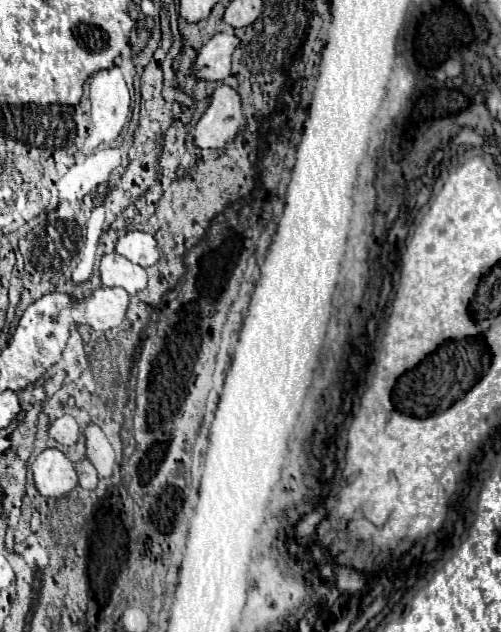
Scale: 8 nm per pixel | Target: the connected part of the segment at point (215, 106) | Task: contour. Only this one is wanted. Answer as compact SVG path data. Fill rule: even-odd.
M219 86L211 104L195 126L195 144L199 148L225 148L245 130L245 116L241 114L241 96L231 86Z

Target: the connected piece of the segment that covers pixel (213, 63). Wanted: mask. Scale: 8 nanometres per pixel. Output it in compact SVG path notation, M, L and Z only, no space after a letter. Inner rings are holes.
M229 32L215 34L195 60L195 76L205 80L225 80L231 74L231 54L239 46L239 38Z

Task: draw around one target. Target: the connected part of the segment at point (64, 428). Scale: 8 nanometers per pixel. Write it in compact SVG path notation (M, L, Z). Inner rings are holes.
M63 416L51 424L49 436L63 446L73 446L79 440L79 426L73 416Z

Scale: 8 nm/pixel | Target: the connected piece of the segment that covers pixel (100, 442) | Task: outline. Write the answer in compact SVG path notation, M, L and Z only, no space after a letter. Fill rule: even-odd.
M95 424L87 426L85 438L87 438L87 460L97 468L99 476L109 478L113 474L113 466L115 466L115 452L113 452L109 440L101 432L101 428Z

